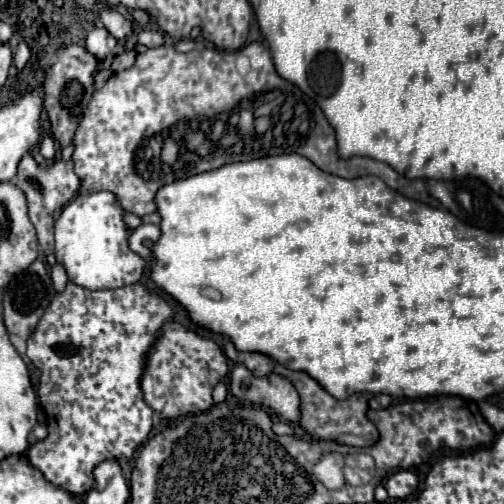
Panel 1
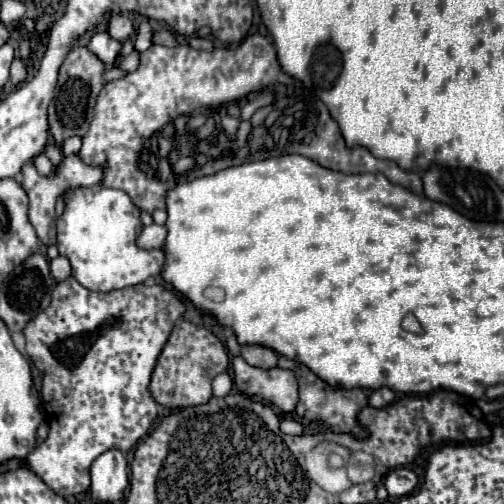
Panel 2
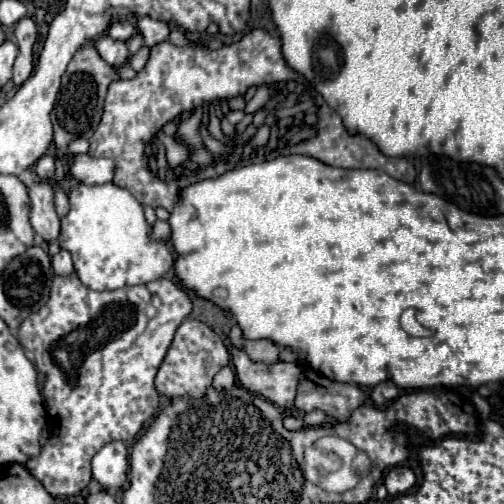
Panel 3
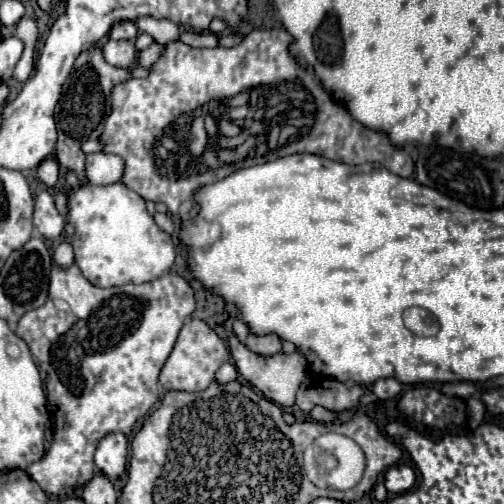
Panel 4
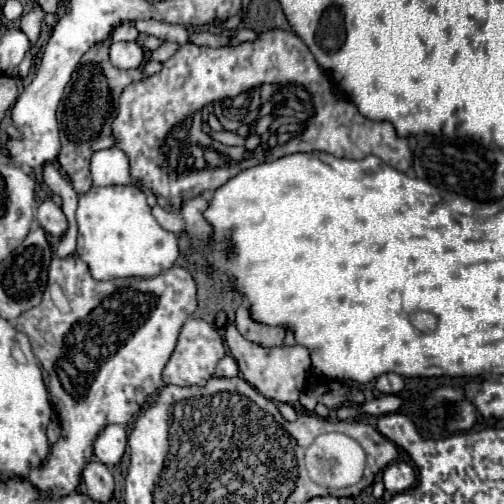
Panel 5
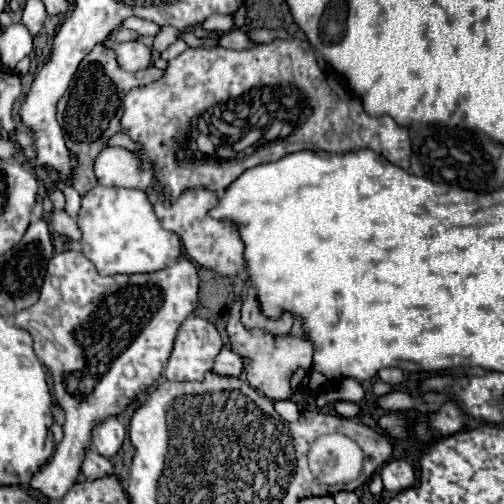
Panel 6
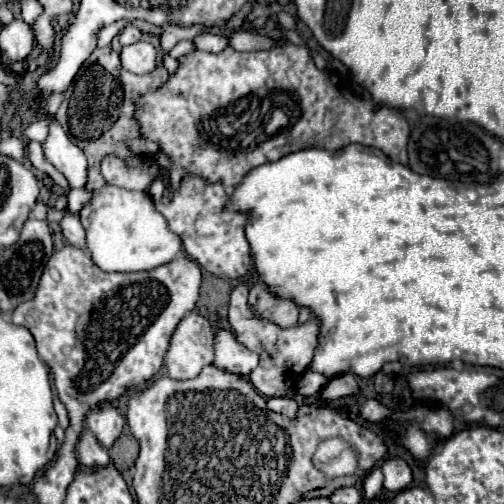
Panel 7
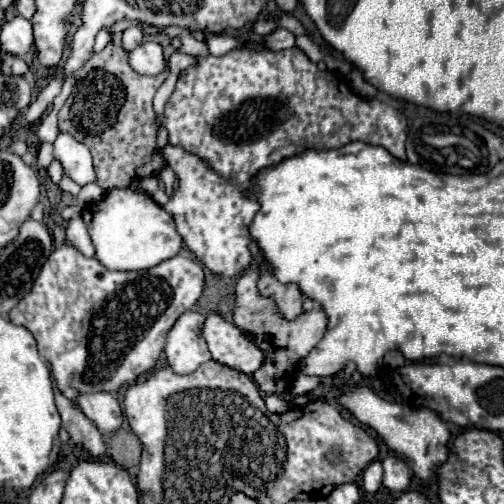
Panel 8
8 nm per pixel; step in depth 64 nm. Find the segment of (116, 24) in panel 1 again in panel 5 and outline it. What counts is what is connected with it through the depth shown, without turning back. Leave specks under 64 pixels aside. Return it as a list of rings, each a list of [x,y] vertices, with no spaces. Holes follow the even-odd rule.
[[[120,24],[118,28],[114,28],[114,32],[112,32],[112,40],[114,42],[120,42],[120,40],[136,40],[138,38],[138,32],[136,32],[136,28],[132,26],[132,24]]]

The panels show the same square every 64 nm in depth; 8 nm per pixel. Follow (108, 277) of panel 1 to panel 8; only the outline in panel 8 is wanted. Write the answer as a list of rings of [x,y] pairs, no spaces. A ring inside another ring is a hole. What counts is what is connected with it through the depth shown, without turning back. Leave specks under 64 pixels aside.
[[[110,190],[100,202],[92,204],[82,212],[90,238],[96,248],[96,258],[108,268],[108,270],[146,270],[152,268],[172,256],[176,256],[182,248],[182,236],[176,232],[174,218],[160,206],[156,204],[148,194],[142,190]]]

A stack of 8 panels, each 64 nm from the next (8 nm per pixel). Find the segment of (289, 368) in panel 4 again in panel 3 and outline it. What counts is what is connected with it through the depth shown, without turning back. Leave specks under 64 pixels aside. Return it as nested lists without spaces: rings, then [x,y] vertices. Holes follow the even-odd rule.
[[[232,348],[232,364],[238,380],[250,392],[260,392],[266,400],[290,410],[300,380],[300,366],[296,362],[254,362],[242,348]]]

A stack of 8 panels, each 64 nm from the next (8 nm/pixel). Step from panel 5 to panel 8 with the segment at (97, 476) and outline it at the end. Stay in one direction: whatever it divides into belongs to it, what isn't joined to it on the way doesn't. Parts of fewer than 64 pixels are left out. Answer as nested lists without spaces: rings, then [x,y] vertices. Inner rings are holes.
[[[56,388],[56,406],[60,408],[62,428],[70,432],[74,444],[80,446],[88,456],[104,456],[106,446],[100,430],[86,418],[80,406],[74,400],[66,398],[58,388]]]

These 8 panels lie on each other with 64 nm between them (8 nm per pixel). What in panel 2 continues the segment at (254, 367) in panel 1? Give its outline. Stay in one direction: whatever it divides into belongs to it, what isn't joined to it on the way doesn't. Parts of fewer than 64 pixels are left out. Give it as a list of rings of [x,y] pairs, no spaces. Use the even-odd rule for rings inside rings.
[[[230,334],[226,338],[226,346],[234,356],[244,356],[244,360],[252,366],[274,368],[278,362],[278,354],[272,348],[266,348],[260,344],[238,344],[236,334]]]

